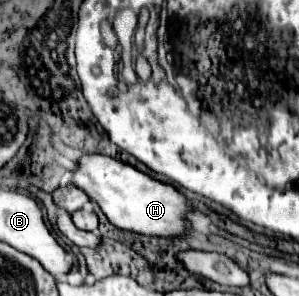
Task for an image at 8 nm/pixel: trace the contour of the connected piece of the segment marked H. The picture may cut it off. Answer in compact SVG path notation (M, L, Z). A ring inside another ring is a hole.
M84 154L78 162L74 184L102 208L106 218L116 228L162 238L180 238L188 234L188 198L174 186L158 182L130 164L124 164L110 156Z

